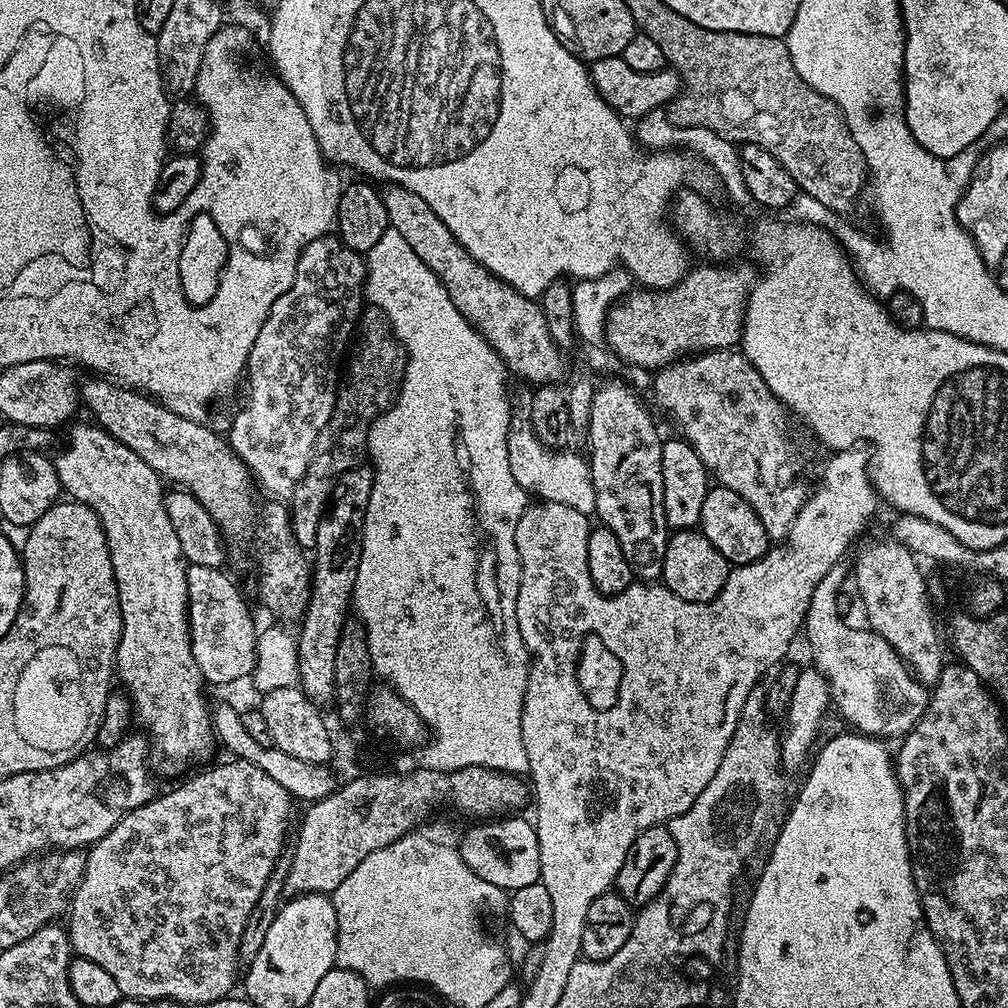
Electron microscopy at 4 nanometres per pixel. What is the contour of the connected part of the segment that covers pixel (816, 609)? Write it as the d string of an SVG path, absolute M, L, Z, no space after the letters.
M841 562L830 566L830 570L818 582L814 594L810 598L808 613L804 615L803 635L808 635L808 648L812 651L814 667L816 671L828 679L828 689L832 695L832 704L844 715L845 725L851 726L855 731L877 738L903 738L908 731L924 717L924 712L928 709L930 692L925 685L921 684L914 675L911 668L900 659L900 655L882 638L879 634L869 630L867 627L851 628L848 624L843 624L836 617L836 599L840 596L840 587L844 584L844 575L849 575L850 568L847 563Z

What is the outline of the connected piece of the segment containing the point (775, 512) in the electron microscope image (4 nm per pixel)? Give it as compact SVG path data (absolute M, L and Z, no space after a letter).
M713 348L710 352L689 354L676 360L673 364L667 364L666 367L659 369L659 371L655 373L655 376L656 381L653 382L652 388L656 391L657 402L676 419L676 424L680 427L679 435L687 440L690 447L698 454L698 458L702 458L704 469L708 471L709 477L711 477L719 487L734 490L734 494L738 494L752 507L754 514L758 514L758 518L766 530L769 541L787 541L790 526L794 522L794 518L798 514L800 507L802 507L804 501L808 499L810 488L804 485L804 480L800 477L800 456L796 453L795 442L792 441L793 421L790 419L790 413L781 400L772 393L770 386L766 386L766 382L762 382L762 374L758 374L758 370L754 370L754 366L744 357L743 351L733 350L731 348Z

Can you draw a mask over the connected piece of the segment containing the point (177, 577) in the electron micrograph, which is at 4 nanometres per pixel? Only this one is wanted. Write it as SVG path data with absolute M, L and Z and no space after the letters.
M73 423L67 429L68 441L64 444L64 449L57 456L54 456L56 473L60 479L61 489L65 493L69 492L71 499L77 504L85 504L90 510L94 510L94 514L100 520L102 530L106 534L106 542L110 550L110 562L112 569L116 575L116 589L118 590L118 598L120 599L120 613L122 614L122 630L120 631L120 641L118 642L118 650L116 651L116 663L114 665L115 675L120 676L123 691L128 693L129 700L132 701L132 710L134 720L141 724L143 731L150 734L150 752L160 763L160 768L164 772L180 772L187 766L191 760L204 760L212 752L212 744L214 748L214 733L212 730L212 714L210 711L210 700L204 697L204 688L206 689L206 681L202 673L198 670L198 662L194 662L194 650L190 646L190 630L188 629L188 595L186 594L186 574L188 573L188 564L184 558L182 550L182 542L178 542L178 534L174 530L174 522L170 522L170 514L166 514L166 495L165 481L157 472L150 470L150 466L146 466L146 462L142 462L142 458L138 458L138 454L134 454L134 450L130 450L130 446L122 446L122 442L118 442L118 438L114 438L104 428L97 426L95 423L88 424Z

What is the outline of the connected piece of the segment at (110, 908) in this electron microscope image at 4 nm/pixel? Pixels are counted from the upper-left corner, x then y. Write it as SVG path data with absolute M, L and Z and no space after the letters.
M229 759L229 764L220 764L217 768L208 768L197 776L189 778L185 784L172 788L169 792L161 791L152 797L150 802L138 806L128 812L117 822L114 830L110 830L97 844L87 849L84 861L84 873L80 885L70 896L70 907L66 913L66 931L76 956L86 958L90 962L98 962L102 970L108 971L118 982L121 997L129 1000L174 1000L177 1005L200 1004L207 1006L215 1000L225 999L236 980L239 958L239 938L251 911L281 859L280 850L284 846L284 835L288 832L288 819L292 816L294 798L270 774L265 774L245 760Z

